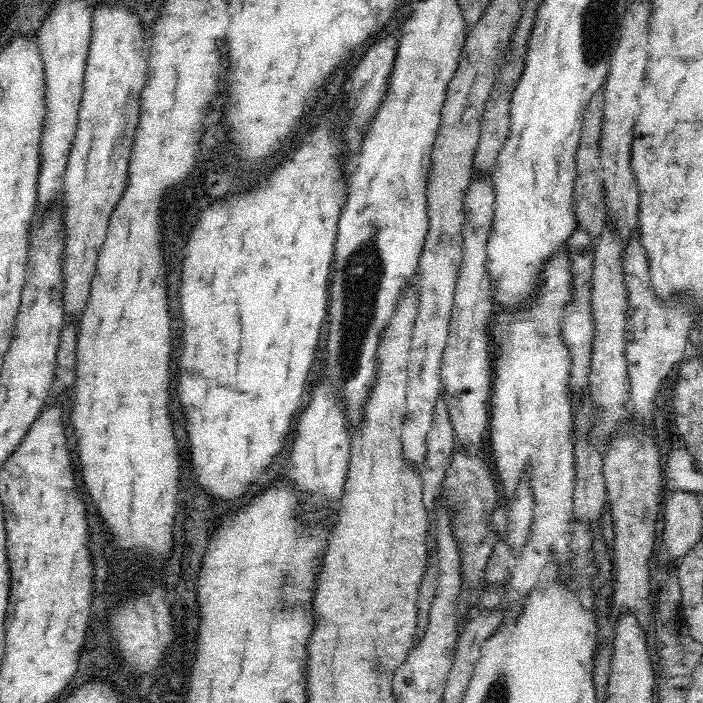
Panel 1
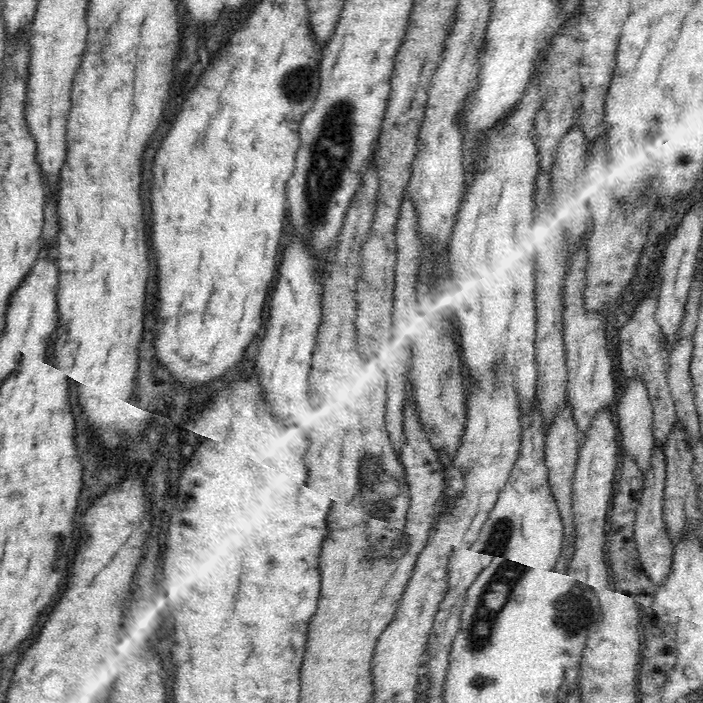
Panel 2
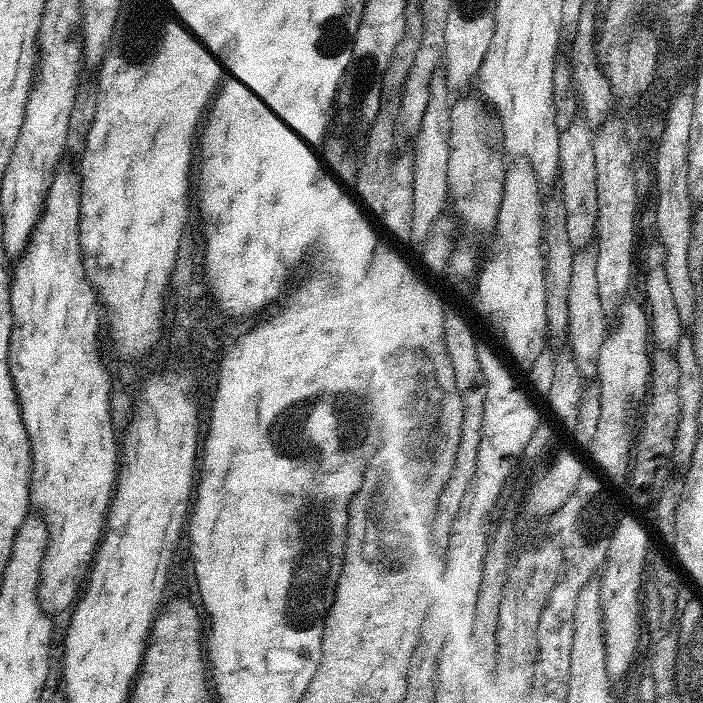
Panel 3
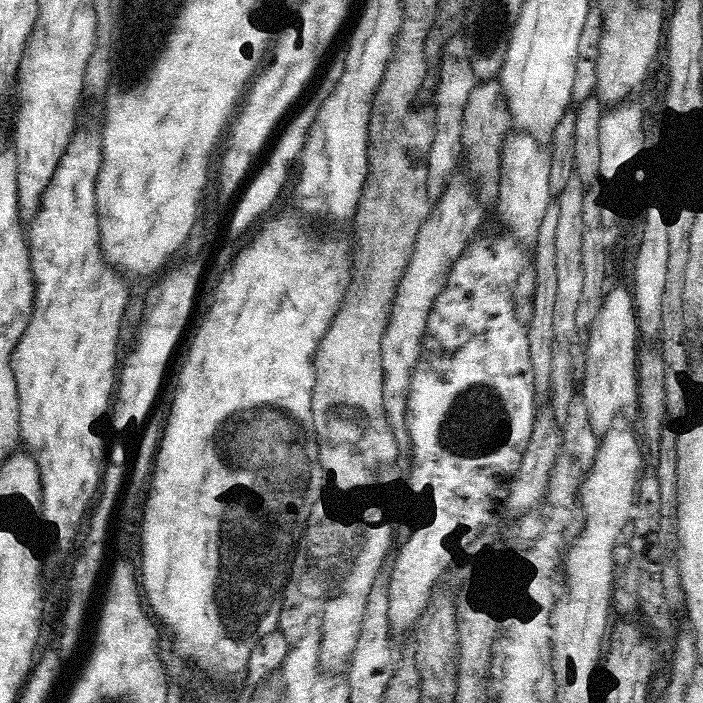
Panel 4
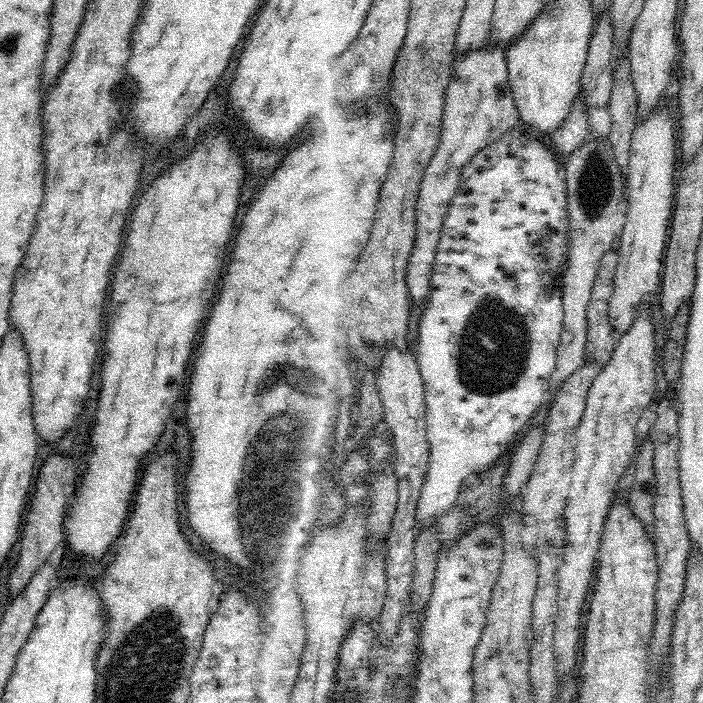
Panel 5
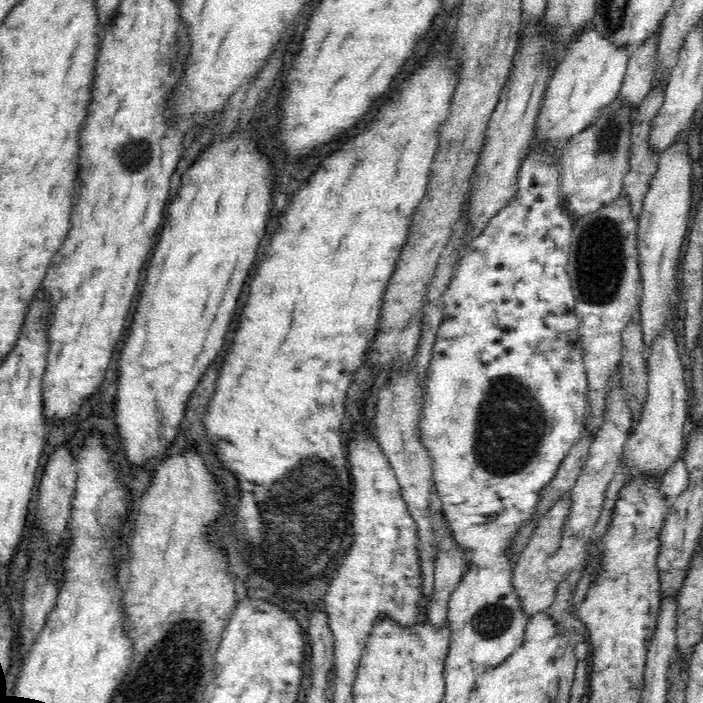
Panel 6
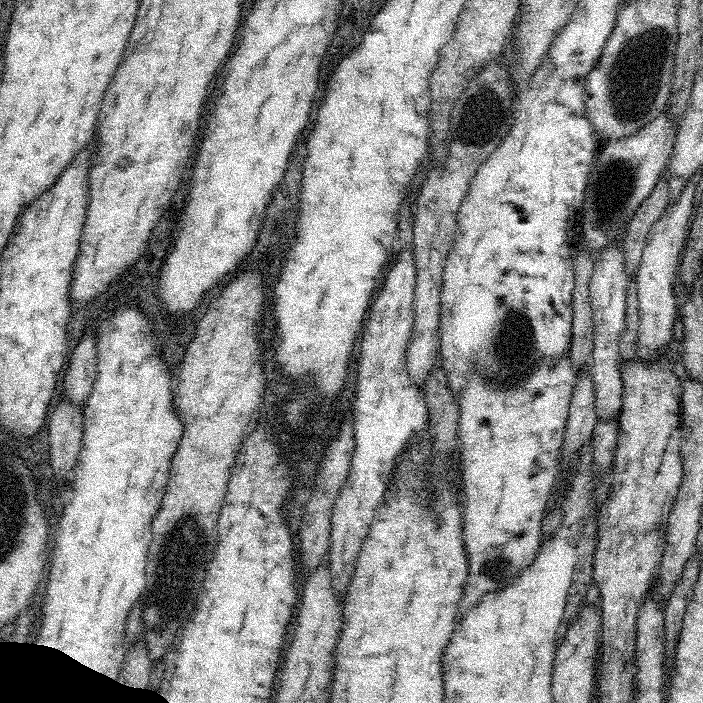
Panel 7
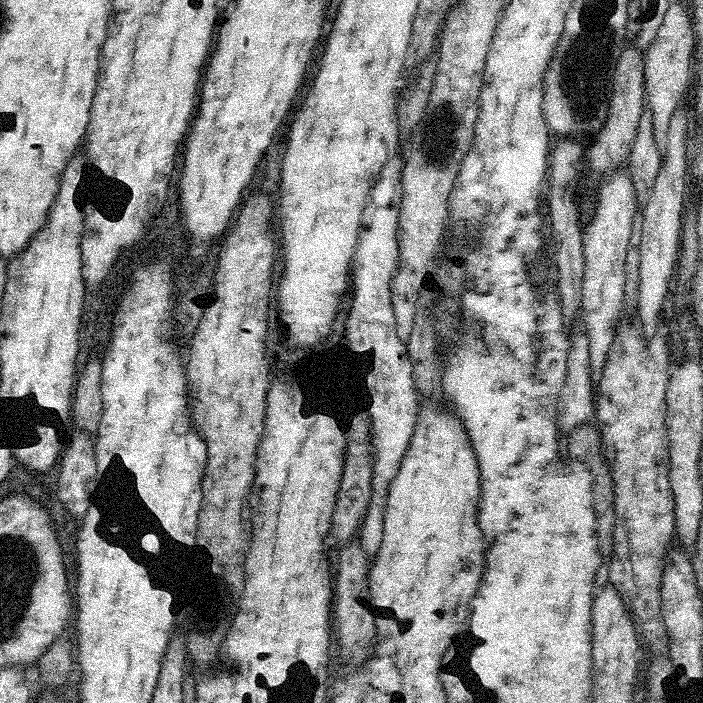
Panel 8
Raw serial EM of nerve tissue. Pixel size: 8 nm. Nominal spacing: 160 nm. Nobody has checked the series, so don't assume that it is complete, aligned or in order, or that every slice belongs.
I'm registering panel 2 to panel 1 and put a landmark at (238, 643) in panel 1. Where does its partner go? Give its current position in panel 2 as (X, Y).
(223, 626)

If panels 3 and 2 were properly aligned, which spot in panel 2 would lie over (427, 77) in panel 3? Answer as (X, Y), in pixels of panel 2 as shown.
(408, 123)

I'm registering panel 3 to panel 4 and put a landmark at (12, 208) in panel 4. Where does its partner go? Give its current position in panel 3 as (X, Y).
(9, 175)

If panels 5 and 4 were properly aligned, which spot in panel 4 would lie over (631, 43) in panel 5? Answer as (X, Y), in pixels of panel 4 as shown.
(610, 101)

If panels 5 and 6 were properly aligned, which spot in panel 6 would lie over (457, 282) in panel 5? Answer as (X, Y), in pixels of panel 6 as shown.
(466, 375)

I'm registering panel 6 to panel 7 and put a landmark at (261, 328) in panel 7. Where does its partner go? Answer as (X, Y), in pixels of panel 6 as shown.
(231, 413)

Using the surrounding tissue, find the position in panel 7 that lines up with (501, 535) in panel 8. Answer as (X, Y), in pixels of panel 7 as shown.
(505, 510)

